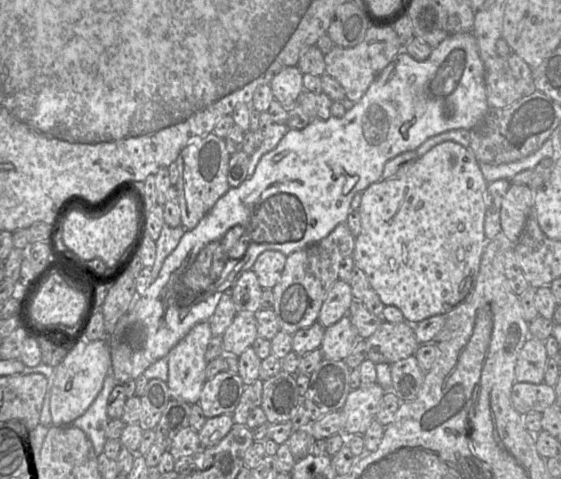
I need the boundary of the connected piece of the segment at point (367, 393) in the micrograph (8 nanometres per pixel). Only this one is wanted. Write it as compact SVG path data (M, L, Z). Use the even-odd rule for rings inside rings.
M364 384L352 390L340 411L345 435L363 435L381 405L385 390L378 384Z

